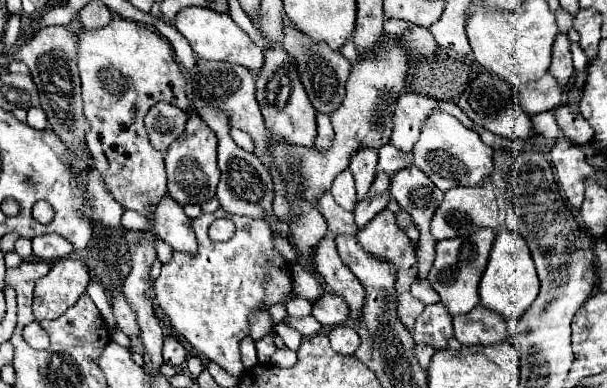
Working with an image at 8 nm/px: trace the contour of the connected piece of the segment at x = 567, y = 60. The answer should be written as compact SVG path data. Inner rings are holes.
M559 33L557 41L553 45L553 63L549 73L555 77L555 81L559 83L559 87L567 87L573 81L575 69L573 69L573 61L571 61L571 51L569 51L569 39L567 35Z

